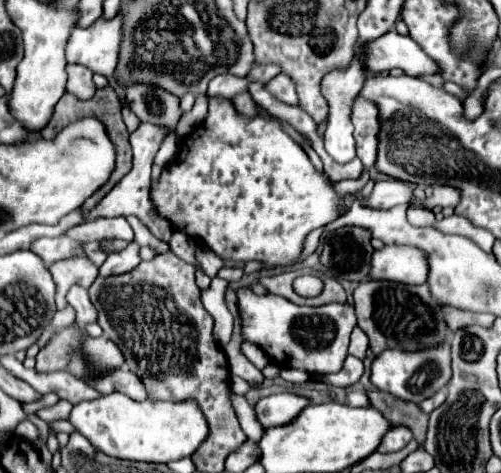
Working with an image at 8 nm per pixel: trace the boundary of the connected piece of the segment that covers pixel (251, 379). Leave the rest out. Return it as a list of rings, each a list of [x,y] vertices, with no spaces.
[[[235,314],[235,330],[233,330],[233,338],[231,342],[225,346],[225,354],[227,354],[227,362],[229,362],[229,370],[235,376],[241,376],[243,380],[247,380],[249,384],[261,384],[263,382],[263,374],[261,370],[257,370],[239,350],[239,344],[243,342],[239,336],[239,318]]]

